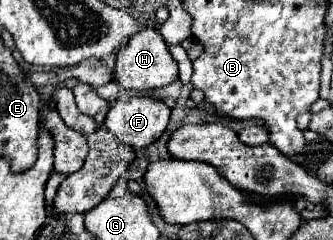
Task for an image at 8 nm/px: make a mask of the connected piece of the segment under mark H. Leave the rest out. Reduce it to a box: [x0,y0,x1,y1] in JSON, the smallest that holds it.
[114,28,177,90]

